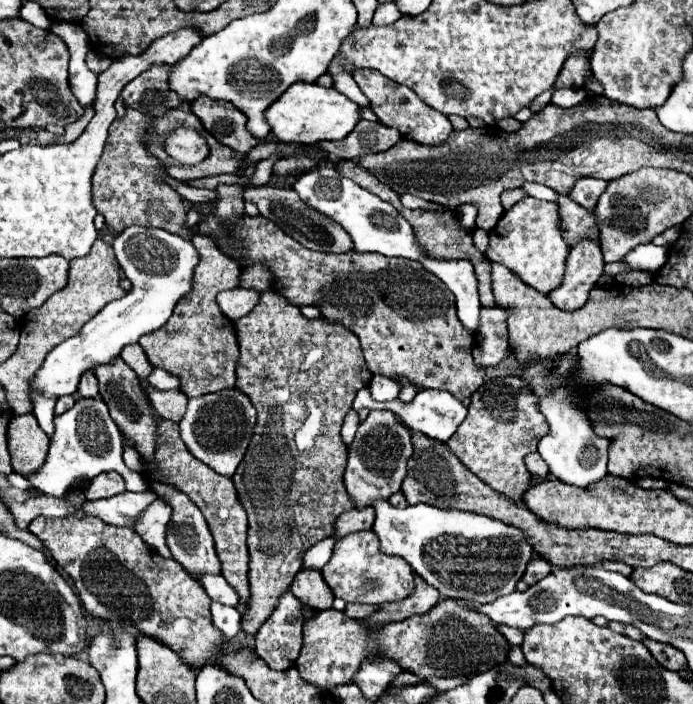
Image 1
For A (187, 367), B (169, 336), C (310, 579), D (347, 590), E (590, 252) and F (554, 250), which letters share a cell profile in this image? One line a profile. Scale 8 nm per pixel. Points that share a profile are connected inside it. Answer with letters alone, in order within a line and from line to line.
A B
C
D
E
F

